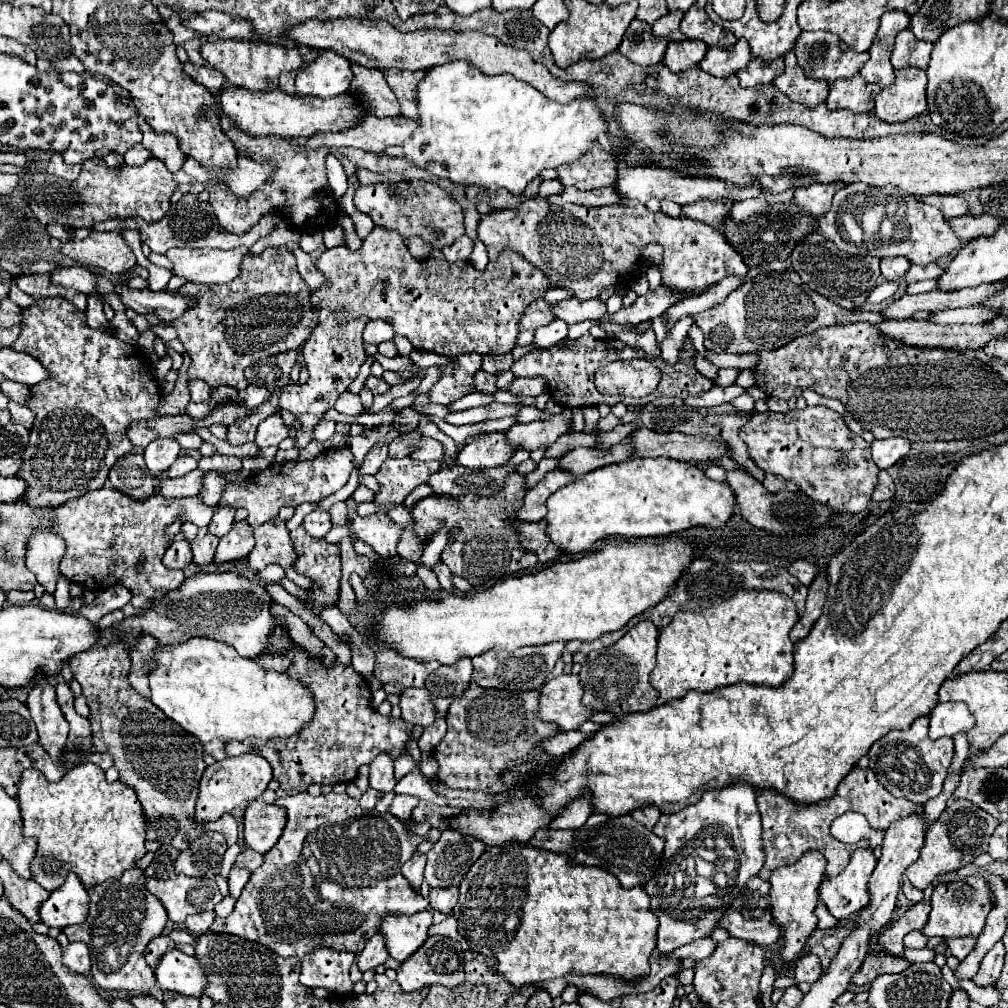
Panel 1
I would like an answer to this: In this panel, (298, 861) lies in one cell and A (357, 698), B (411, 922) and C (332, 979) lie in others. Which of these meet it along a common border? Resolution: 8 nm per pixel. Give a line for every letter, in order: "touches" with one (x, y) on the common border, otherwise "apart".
A: touches (291, 794)
B: touches (397, 914)
C: touches (331, 949)

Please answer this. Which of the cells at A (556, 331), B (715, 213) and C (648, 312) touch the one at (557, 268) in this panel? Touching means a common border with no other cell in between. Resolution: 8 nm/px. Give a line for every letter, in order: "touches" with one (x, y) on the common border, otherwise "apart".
A: apart
B: touches (699, 221)
C: touches (673, 289)

